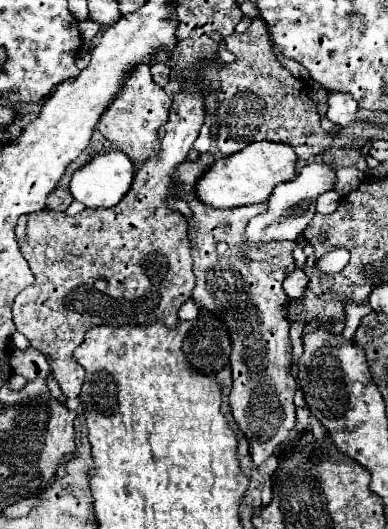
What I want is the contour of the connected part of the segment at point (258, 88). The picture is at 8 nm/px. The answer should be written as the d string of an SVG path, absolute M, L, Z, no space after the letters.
M255 17L247 31L231 33L229 37L225 37L225 43L227 49L235 55L235 61L219 65L219 151L223 155L233 155L257 141L287 143L299 159L319 157L321 153L329 151L333 135L329 135L321 127L317 103L307 95L303 81L295 79L273 53L265 21L261 17Z

